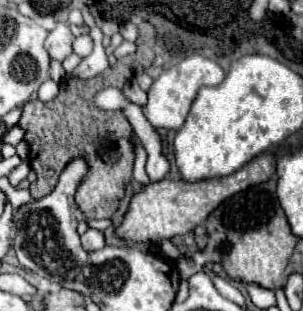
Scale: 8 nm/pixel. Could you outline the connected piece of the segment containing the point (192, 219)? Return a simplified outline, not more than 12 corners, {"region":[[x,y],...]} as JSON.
{"region":[[274,154],[202,182],[164,178],[130,200],[116,234],[160,242],[270,180]]}

